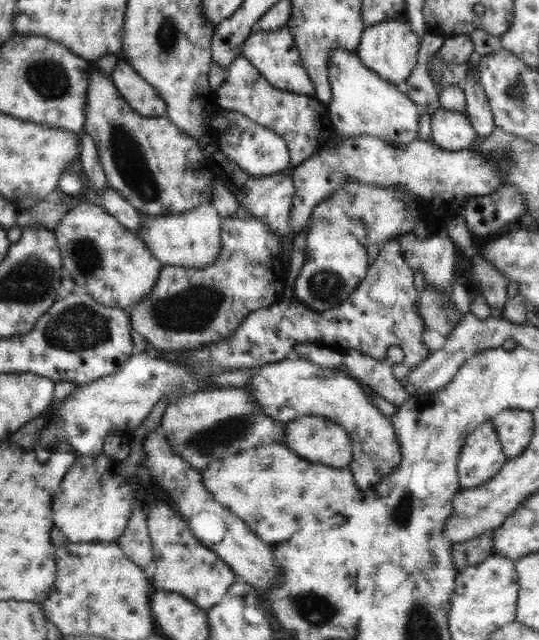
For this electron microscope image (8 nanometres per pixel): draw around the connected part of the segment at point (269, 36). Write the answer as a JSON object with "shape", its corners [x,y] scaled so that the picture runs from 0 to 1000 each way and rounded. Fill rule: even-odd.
{"shape":[[[473,38],[468,50],[449,67],[447,88],[458,92],[506,138],[581,152],[584,145],[581,130],[573,123],[570,111],[557,102],[545,58],[531,41],[506,48],[488,48]]]}

